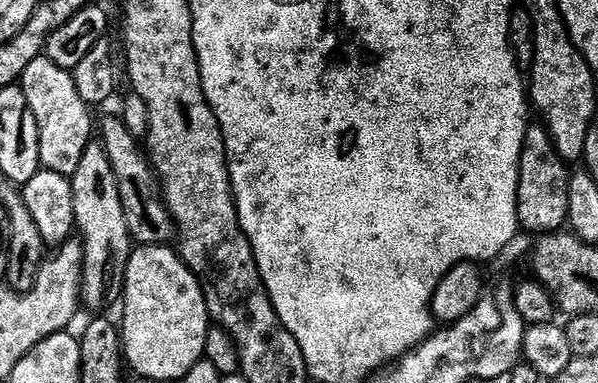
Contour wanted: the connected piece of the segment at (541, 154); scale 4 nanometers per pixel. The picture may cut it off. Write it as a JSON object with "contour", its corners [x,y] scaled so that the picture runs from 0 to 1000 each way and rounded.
{"contour":[[[885,321],[873,360],[866,413],[866,486],[863,488],[863,582],[888,611],[931,603],[948,577],[946,486],[952,431],[926,392],[923,363],[908,321]]]}

